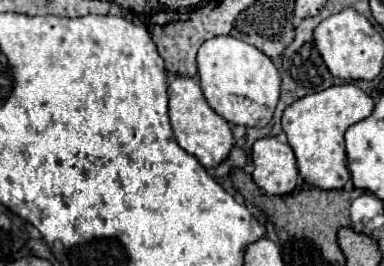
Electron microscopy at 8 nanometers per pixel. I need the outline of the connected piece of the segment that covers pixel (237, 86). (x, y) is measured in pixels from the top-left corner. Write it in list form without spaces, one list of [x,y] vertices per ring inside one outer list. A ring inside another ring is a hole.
[[[231,35],[213,37],[199,47],[197,67],[203,95],[217,115],[245,127],[265,127],[271,121],[279,101],[281,77],[273,61],[257,47]]]

